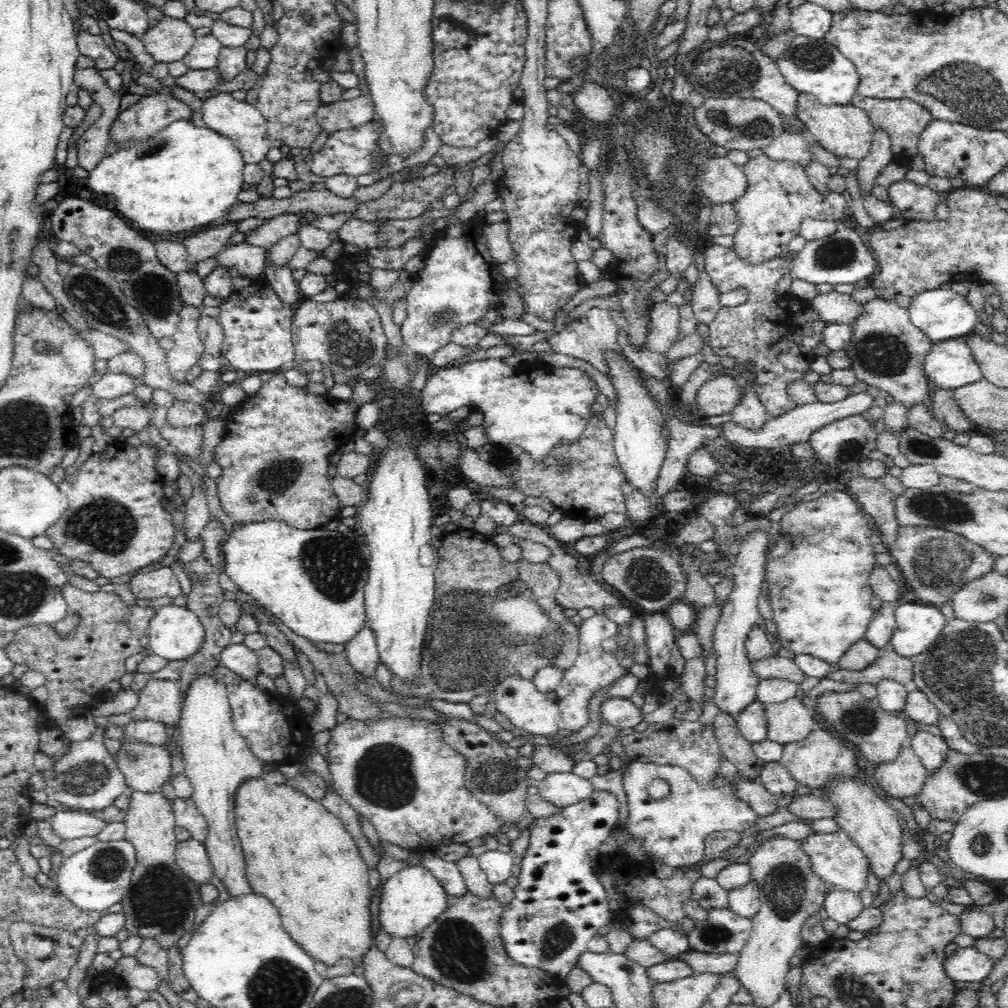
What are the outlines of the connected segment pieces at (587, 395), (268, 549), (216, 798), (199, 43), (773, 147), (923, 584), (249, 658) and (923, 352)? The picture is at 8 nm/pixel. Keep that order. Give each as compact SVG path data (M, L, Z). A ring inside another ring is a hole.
M462 363L459 366L447 369L435 370L428 377L428 382L420 390L422 408L426 414L448 415L462 406L478 404L484 412L484 424L488 432L489 444L502 446L502 448L521 448L526 451L531 462L544 464L547 454L556 450L558 446L572 446L580 438L592 418L590 402L596 400L596 382L590 380L582 370L578 368L560 368L560 372L538 372L538 384L532 384L530 388L530 400L528 400L528 388L518 388L518 384L512 382L512 372L502 372L498 368L482 368L476 370L477 365Z
M268 522L235 524L230 535L224 538L221 544L226 555L223 572L239 586L239 590L264 606L289 631L314 643L332 642L346 646L358 631L366 628L365 586L371 553L360 534L324 527L297 530L286 523Z
M210 671L200 673L189 684L179 718L179 735L184 773L194 787L191 799L207 820L204 844L213 864L213 873L231 897L251 892L250 883L243 874L246 863L235 825L234 807L240 786L259 777L265 765L260 764L254 752L246 746L242 735L234 730L225 688L221 684L215 684Z
M200 36L195 41L190 52L183 56L181 62L191 70L215 69L222 48L221 42L214 36Z
M782 131L780 136L763 149L763 154L774 160L790 160L802 166L815 161L810 153L810 138L788 131Z
M907 525L898 530L890 556L903 576L909 596L925 605L941 606L971 580L994 571L996 556L961 535L933 527Z
M244 643L228 644L221 652L219 665L250 681L255 681L261 672L257 654Z
M877 297L864 307L866 314L853 324L850 342L843 346L857 381L886 390L889 399L906 406L907 410L930 402L932 388L926 378L925 358L933 345L931 338L912 324L909 312L898 303Z

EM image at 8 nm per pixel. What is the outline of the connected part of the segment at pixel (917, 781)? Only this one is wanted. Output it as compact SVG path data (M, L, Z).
M910 745L900 748L894 761L876 766L875 773L877 783L895 798L917 795L928 778L927 769Z

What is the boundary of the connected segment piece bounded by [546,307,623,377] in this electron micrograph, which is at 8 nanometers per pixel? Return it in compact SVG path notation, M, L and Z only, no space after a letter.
M594 307L590 308L578 320L560 327L558 333L548 337L546 341L554 352L560 352L560 354L567 354L568 356L574 356L574 358L580 358L584 362L590 362L594 368L597 368L609 377L604 355L608 351L616 351L616 353L622 353L623 355L623 350L620 349L620 345L618 345L616 340L617 332L618 326L612 321L608 311Z

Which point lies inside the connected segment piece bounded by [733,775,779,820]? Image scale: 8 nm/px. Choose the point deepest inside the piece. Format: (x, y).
(763, 802)

